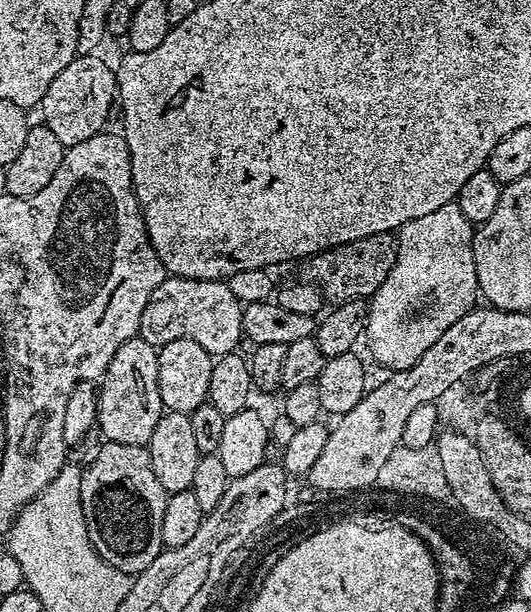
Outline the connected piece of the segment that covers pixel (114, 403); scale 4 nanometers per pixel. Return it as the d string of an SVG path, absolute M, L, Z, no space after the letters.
M143 338L128 340L120 346L120 352L116 352L100 379L97 429L102 429L101 437L107 442L149 447L163 413L158 350Z

